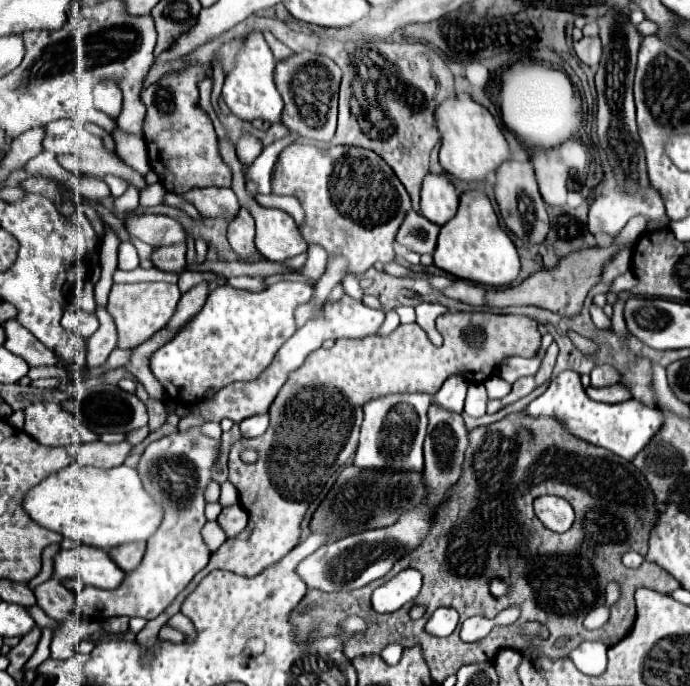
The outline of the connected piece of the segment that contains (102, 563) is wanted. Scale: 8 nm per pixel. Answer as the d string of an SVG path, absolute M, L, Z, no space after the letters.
M75 545L73 549L61 549L55 555L53 561L53 569L55 575L61 579L75 579L81 577L87 585L99 587L99 589L115 589L121 581L123 581L123 571L111 561L111 557L107 555L107 551L97 549L97 547L85 547L85 545Z

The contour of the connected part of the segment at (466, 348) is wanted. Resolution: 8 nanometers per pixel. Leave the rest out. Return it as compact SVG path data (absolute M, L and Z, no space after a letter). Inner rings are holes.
M445 313L437 319L437 331L443 337L443 345L435 347L427 333L417 325L399 325L393 335L379 337L361 337L361 339L337 339L331 349L317 349L313 351L305 363L289 375L287 383L275 397L269 409L269 427L261 437L255 439L241 439L231 447L229 453L229 481L235 485L239 491L239 503L241 507L249 513L249 525L245 531L235 537L227 539L217 553L211 555L207 567L199 571L189 587L177 595L173 605L165 609L159 617L147 621L145 629L137 633L135 641L137 645L145 647L145 657L151 659L157 651L159 643L159 629L181 609L183 599L199 585L203 577L207 577L215 569L227 569L243 577L253 577L259 575L265 567L281 561L299 541L301 529L299 523L307 511L307 505L319 495L331 473L335 473L337 467L343 467L345 463L351 461L351 457L357 451L357 441L359 441L359 427L363 422L363 405L371 399L389 395L389 393L429 393L435 395L443 381L451 375L465 375L473 383L483 383L497 363L503 357L509 355L519 355L519 357L535 357L539 347L541 347L541 335L537 331L537 321L531 317L523 315L495 315L495 313ZM245 449L255 449L259 453L259 459L255 463L243 463L241 461L241 451Z

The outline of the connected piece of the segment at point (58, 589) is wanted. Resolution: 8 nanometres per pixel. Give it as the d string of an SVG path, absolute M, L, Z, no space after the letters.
M57 577L45 581L35 589L37 595L37 605L55 621L63 621L73 610L74 604L68 604L71 601L71 591L65 589Z

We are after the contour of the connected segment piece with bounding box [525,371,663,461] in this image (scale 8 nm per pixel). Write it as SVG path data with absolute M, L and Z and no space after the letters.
M561 371L557 377L551 379L547 391L539 395L535 401L529 403L525 415L551 415L567 427L569 433L577 435L579 439L605 447L623 459L633 459L641 447L649 443L649 439L659 431L663 425L663 413L655 407L647 407L637 399L629 399L617 405L597 403L587 397L579 373L575 371Z

